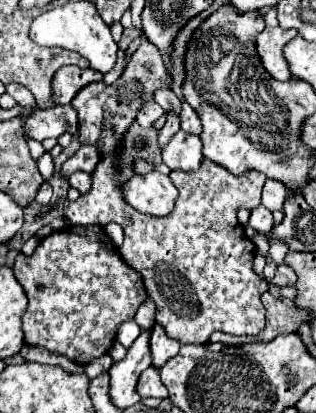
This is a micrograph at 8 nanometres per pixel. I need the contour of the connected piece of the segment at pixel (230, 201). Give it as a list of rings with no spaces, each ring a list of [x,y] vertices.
[[[143,38],[143,40],[141,40],[141,46],[139,46],[139,48],[133,52],[133,56],[129,58],[129,62],[127,62],[127,66],[125,66],[123,74],[121,74],[121,76],[119,76],[113,84],[105,84],[105,82],[91,82],[89,86],[83,86],[83,88],[77,92],[77,96],[75,96],[75,98],[73,98],[73,102],[71,102],[71,106],[73,106],[73,108],[77,110],[77,114],[79,114],[79,142],[81,142],[81,144],[87,144],[87,146],[95,146],[95,148],[99,150],[99,158],[101,158],[101,160],[99,160],[97,168],[95,168],[95,170],[93,170],[93,174],[91,174],[91,176],[93,176],[93,186],[91,186],[91,190],[89,190],[87,194],[79,196],[79,200],[75,200],[75,202],[69,202],[69,200],[65,202],[65,208],[63,208],[65,218],[69,218],[73,224],[79,224],[79,226],[89,226],[89,224],[105,226],[105,224],[109,224],[109,222],[117,222],[117,224],[121,224],[121,226],[123,226],[123,230],[125,230],[125,242],[123,242],[123,246],[121,246],[121,250],[119,250],[119,252],[121,252],[123,260],[125,260],[131,268],[135,268],[135,270],[143,276],[145,290],[147,290],[147,294],[153,298],[153,302],[155,302],[155,306],[157,306],[157,322],[165,328],[165,332],[167,332],[171,338],[179,340],[181,344],[205,344],[205,342],[209,340],[209,336],[211,336],[215,330],[229,332],[229,334],[259,334],[259,332],[265,328],[265,308],[261,306],[261,294],[269,290],[269,284],[253,272],[255,244],[253,244],[253,242],[245,236],[243,226],[241,226],[241,224],[239,224],[239,220],[237,220],[237,210],[239,210],[239,208],[253,210],[257,204],[261,204],[261,190],[263,190],[263,184],[265,184],[265,180],[267,180],[267,178],[265,178],[265,174],[255,172],[255,170],[249,170],[249,172],[245,172],[245,174],[241,174],[241,176],[233,176],[231,172],[227,172],[225,168],[221,168],[221,166],[213,164],[211,160],[203,160],[201,168],[199,168],[199,170],[195,170],[195,172],[171,171],[169,177],[178,189],[179,195],[173,212],[171,212],[169,216],[165,217],[149,216],[149,214],[135,212],[131,206],[125,206],[125,198],[121,198],[121,182],[117,180],[117,174],[119,174],[119,150],[121,150],[121,146],[123,146],[125,132],[127,132],[127,130],[129,130],[129,126],[135,122],[137,110],[141,110],[141,106],[143,106],[145,102],[153,100],[153,94],[155,94],[155,90],[159,90],[159,88],[171,88],[171,76],[169,76],[169,72],[167,72],[165,64],[163,64],[163,58],[161,58],[161,54],[159,54],[157,46],[153,46],[147,38]]]

